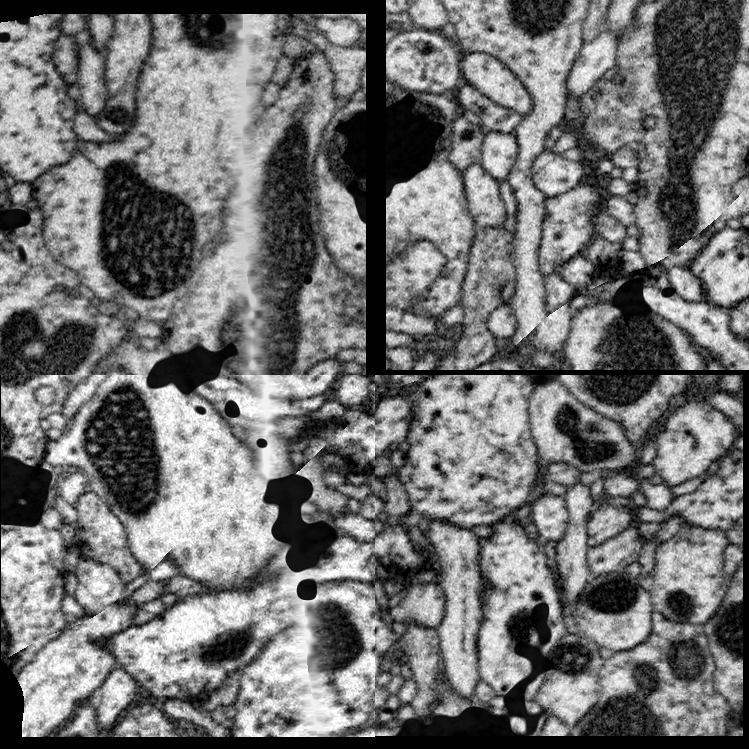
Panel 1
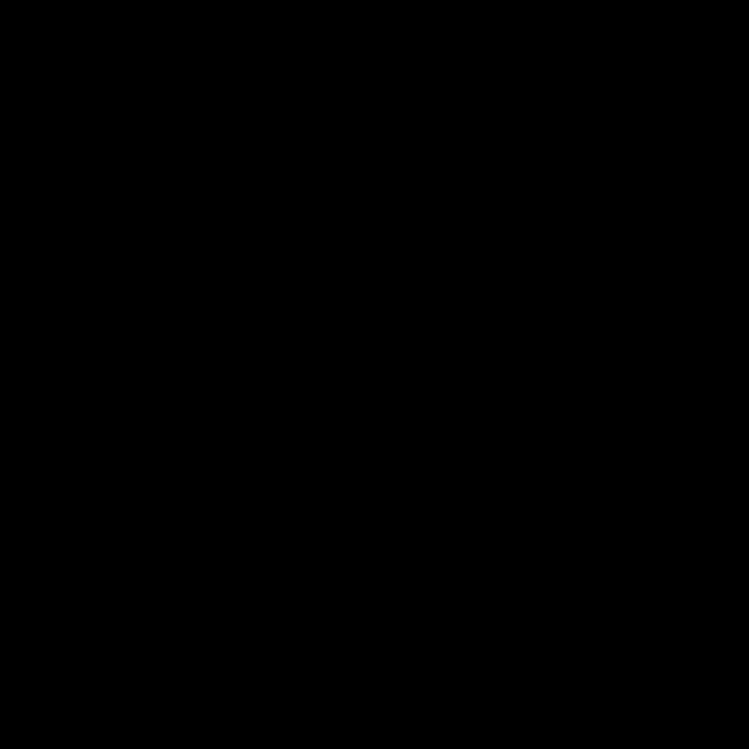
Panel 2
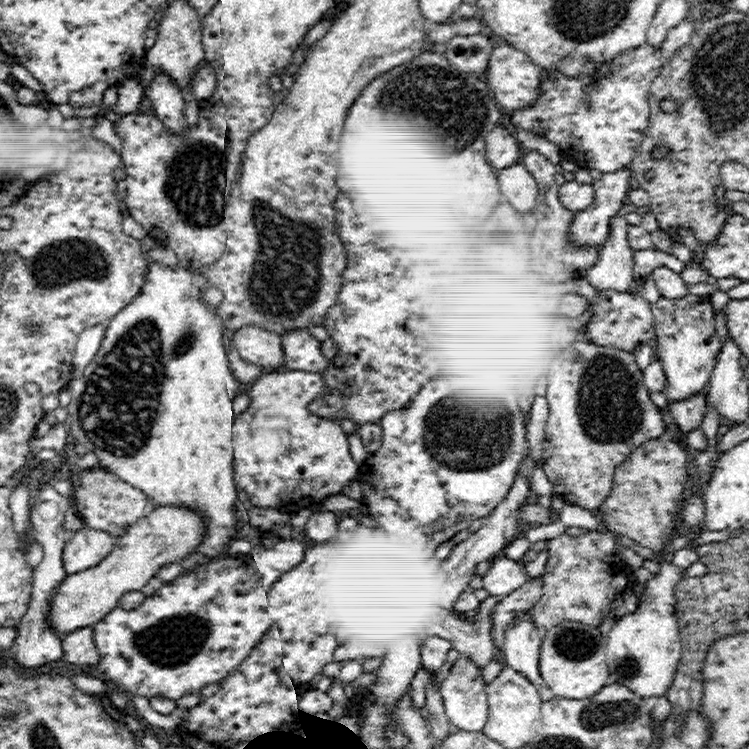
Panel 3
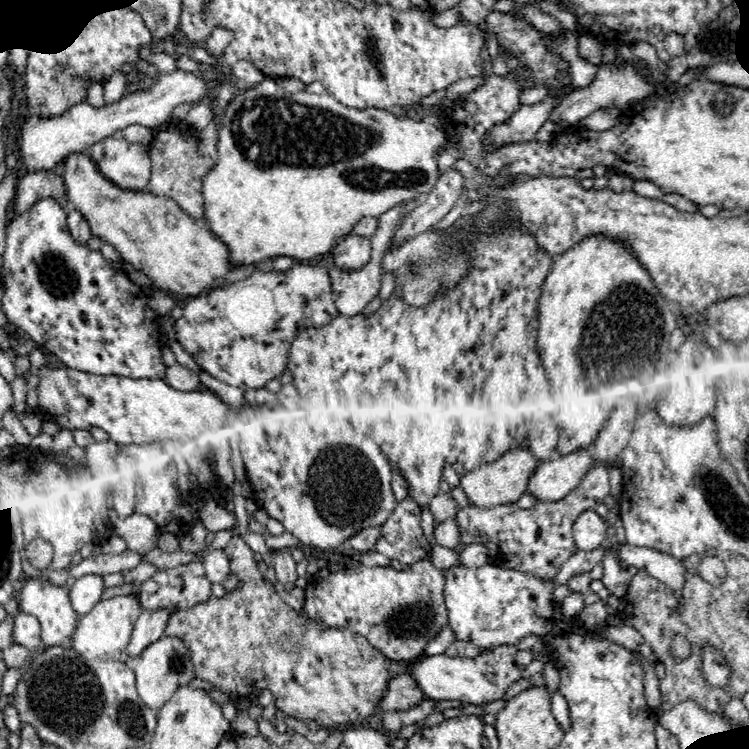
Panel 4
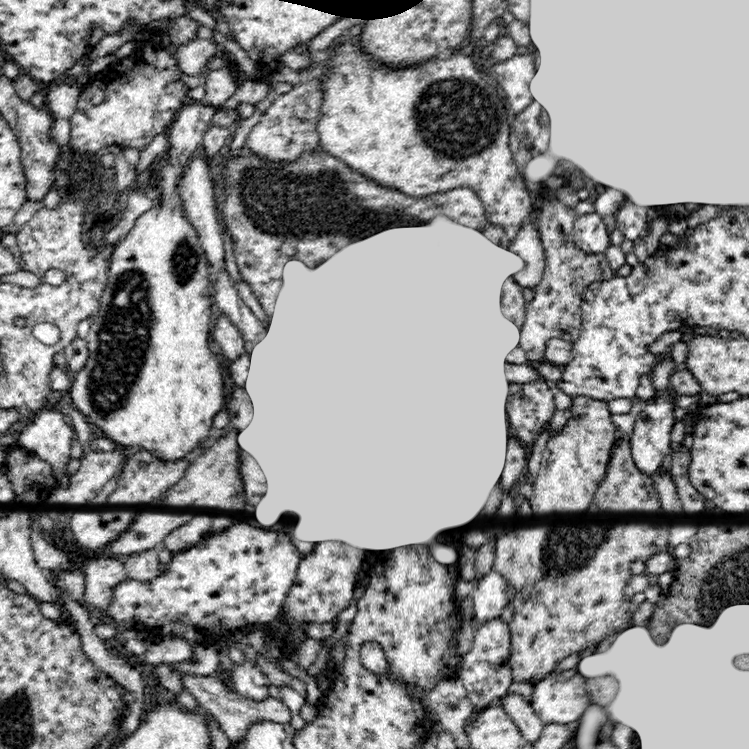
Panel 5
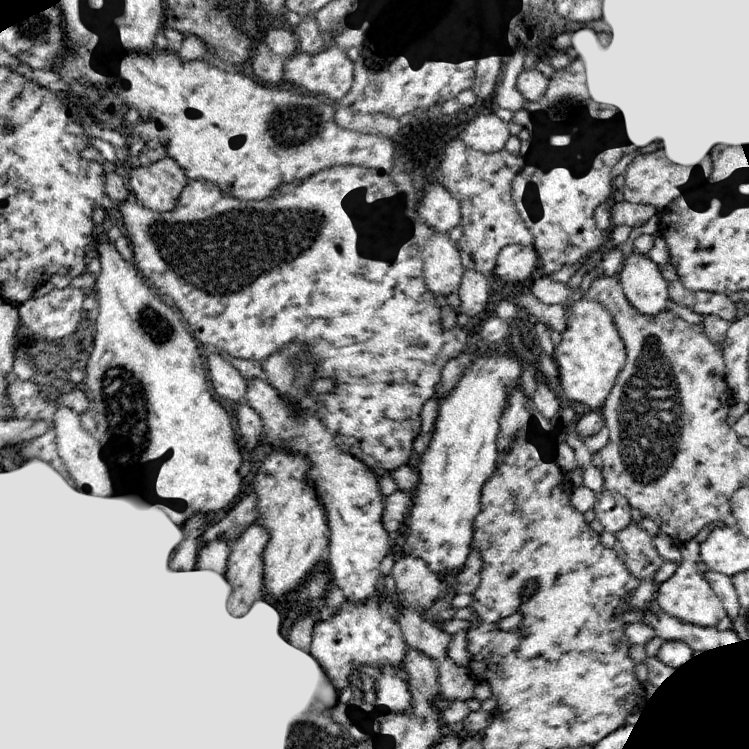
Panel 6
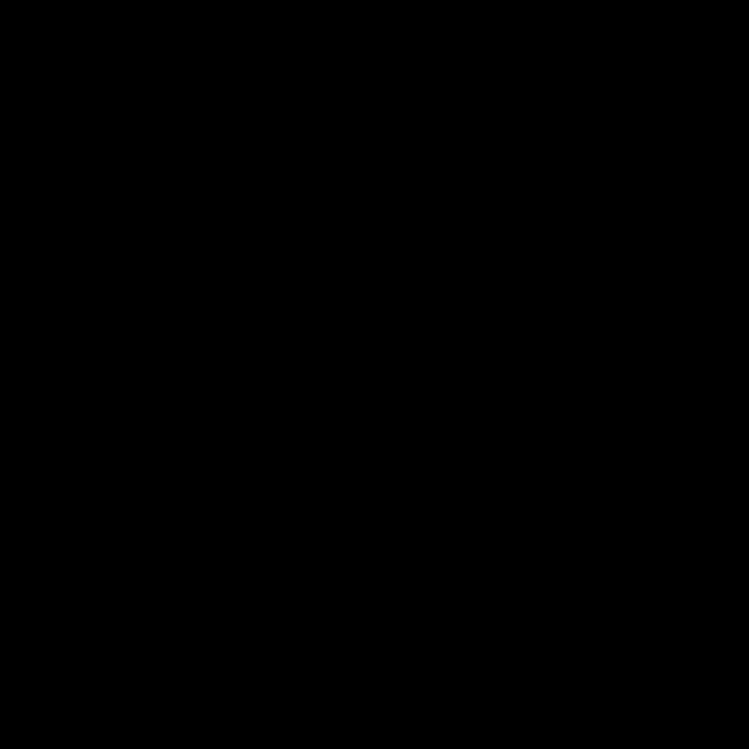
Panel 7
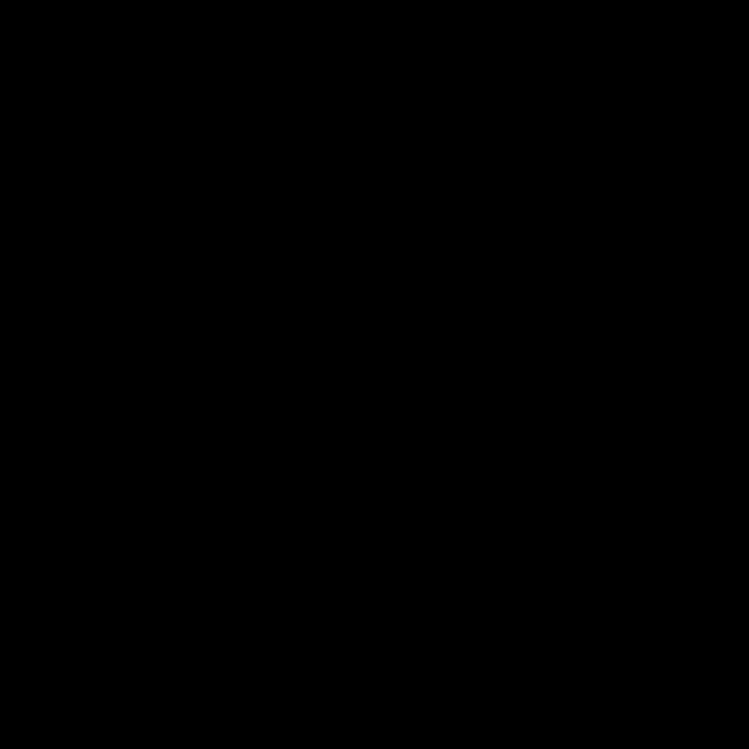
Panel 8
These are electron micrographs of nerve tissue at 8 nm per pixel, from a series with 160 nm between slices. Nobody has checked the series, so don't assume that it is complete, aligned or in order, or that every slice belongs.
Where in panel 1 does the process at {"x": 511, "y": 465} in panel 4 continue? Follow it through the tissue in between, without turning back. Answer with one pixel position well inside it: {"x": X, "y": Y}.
{"x": 483, "y": 191}

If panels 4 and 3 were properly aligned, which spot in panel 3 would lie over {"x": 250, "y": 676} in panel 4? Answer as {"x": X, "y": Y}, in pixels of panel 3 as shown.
{"x": 619, "y": 579}

